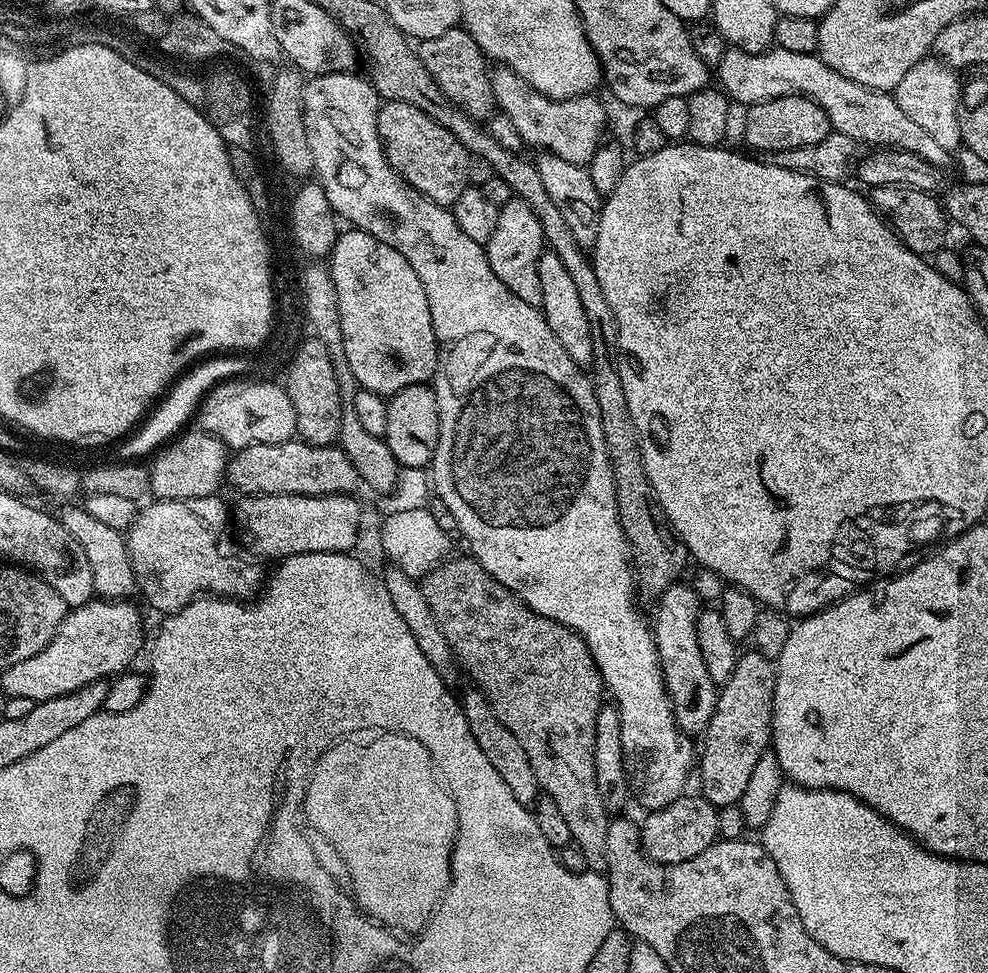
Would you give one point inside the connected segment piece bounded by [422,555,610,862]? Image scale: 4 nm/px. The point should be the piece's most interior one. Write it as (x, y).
(538, 675)

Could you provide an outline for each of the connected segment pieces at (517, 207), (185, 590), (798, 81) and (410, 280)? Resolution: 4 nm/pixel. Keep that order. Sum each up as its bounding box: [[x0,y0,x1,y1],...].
[[486,198,545,305],[126,494,261,614],[714,46,954,170],[330,230,438,398]]

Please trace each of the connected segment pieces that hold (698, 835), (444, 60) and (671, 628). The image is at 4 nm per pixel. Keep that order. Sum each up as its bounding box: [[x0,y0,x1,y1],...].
[[639,794,720,864],[418,26,497,122],[651,582,718,734]]

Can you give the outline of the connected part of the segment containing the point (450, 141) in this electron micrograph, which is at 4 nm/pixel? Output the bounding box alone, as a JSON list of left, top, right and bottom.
[378,100,473,209]

